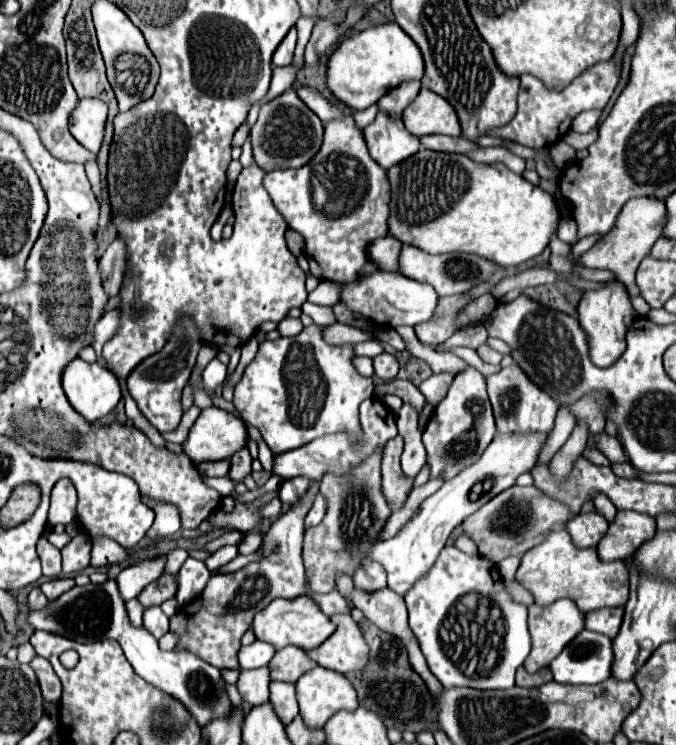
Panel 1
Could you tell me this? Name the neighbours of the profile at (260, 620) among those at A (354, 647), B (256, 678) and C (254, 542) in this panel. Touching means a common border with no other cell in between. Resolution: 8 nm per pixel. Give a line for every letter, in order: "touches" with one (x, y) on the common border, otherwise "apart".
A: touches (327, 638)
B: apart
C: apart

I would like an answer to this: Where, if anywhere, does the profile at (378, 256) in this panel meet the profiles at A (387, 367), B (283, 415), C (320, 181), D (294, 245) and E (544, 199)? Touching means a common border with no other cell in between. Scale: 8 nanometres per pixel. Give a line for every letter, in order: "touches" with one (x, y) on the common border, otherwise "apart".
A: apart
B: apart
C: touches (370, 243)
D: apart
E: touches (396, 238)

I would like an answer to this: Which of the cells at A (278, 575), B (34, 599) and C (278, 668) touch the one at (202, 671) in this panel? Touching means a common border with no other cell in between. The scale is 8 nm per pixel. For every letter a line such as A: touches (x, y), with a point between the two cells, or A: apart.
A: touches (198, 657)
B: touches (37, 608)
C: apart

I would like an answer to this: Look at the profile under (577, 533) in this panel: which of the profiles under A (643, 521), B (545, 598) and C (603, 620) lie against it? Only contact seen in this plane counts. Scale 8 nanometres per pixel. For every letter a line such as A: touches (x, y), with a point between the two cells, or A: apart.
A: touches (604, 535)
B: touches (573, 542)
C: apart

